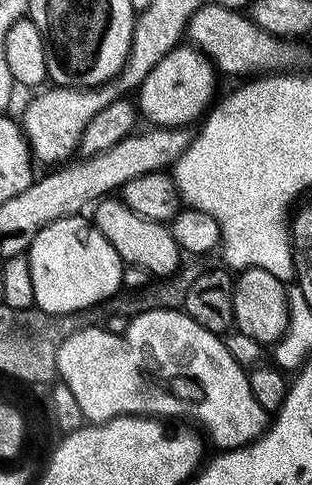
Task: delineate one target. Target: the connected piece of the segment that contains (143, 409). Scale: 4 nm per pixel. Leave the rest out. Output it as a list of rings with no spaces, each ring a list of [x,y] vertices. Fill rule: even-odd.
[[[181,308],[145,311],[135,315],[123,335],[112,335],[104,328],[75,332],[59,348],[57,373],[63,385],[71,388],[89,424],[130,416],[198,422],[193,424],[200,427],[210,443],[213,441],[218,446],[218,451],[224,452],[251,444],[265,433],[271,421],[270,411],[259,408],[259,400],[255,400],[251,392],[246,367],[231,356],[224,337],[208,331]]]

